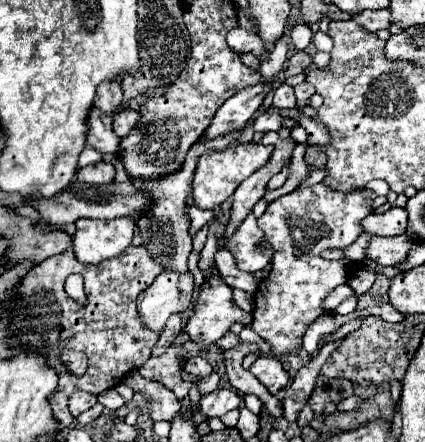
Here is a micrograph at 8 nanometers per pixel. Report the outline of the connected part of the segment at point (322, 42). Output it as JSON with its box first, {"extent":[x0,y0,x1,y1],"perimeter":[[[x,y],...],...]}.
{"extent":[312,30,332,52],"perimeter":[[[318,30],[314,34],[314,40],[312,42],[314,42],[314,46],[316,46],[318,52],[330,52],[332,50],[332,38],[328,34],[324,34],[322,30]]]}

